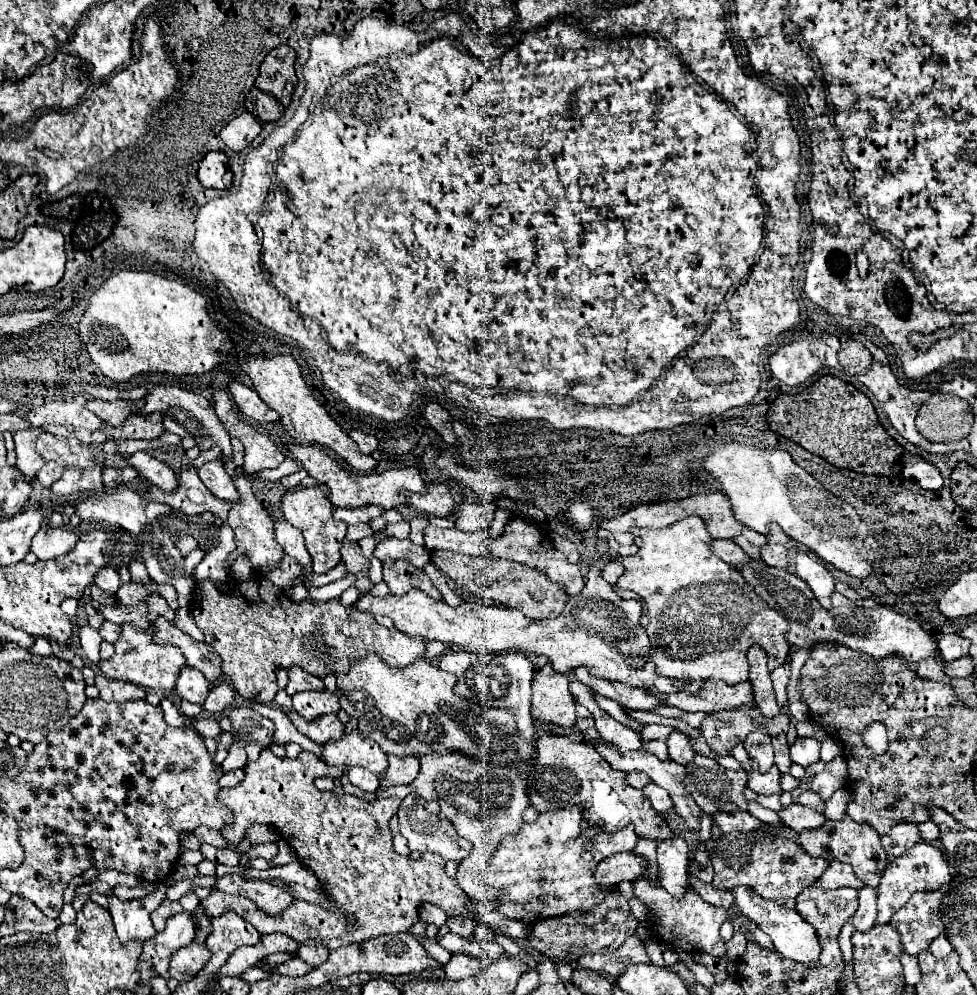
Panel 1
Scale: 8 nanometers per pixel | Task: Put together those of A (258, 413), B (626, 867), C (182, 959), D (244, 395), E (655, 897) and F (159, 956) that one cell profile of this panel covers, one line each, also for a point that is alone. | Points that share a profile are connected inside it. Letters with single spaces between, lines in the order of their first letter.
A D
B
C
E
F

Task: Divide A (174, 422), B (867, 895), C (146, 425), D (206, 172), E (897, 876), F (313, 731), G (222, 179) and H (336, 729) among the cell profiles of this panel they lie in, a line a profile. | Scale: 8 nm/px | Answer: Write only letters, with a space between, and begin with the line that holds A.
A
B
C
D G
E
F H

